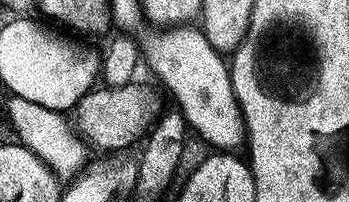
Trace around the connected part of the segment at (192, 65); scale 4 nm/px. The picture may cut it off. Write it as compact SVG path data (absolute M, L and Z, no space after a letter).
M184 24L181 30L164 30L161 34L148 34L142 45L142 58L150 69L156 73L156 78L172 93L175 109L188 122L189 131L196 134L204 142L212 145L216 152L236 152L240 146L245 145L245 128L243 116L240 114L239 104L236 102L235 93L231 86L229 63L206 40L203 29L191 30L191 25Z

